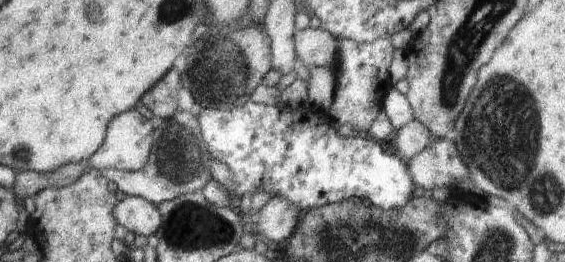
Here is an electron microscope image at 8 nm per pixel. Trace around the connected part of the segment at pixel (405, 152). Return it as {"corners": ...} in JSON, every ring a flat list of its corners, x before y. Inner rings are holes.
{"corners":[[413,119,396,131,390,142,396,155,404,163,408,163,428,147,432,138,432,134,420,122]]}

